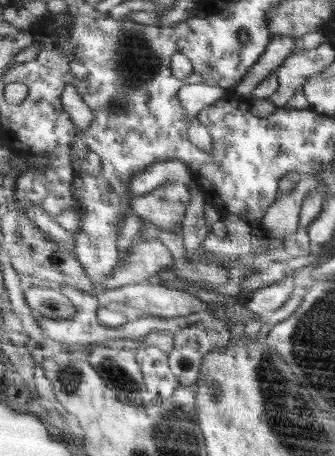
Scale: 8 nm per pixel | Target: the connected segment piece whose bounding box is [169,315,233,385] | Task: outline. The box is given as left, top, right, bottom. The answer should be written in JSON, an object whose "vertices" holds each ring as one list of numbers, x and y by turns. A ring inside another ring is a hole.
{"vertices":[[208,315,202,321,178,330,173,335,169,366,182,385,192,385,198,377,201,360,212,349,224,349,232,339,232,328]]}

